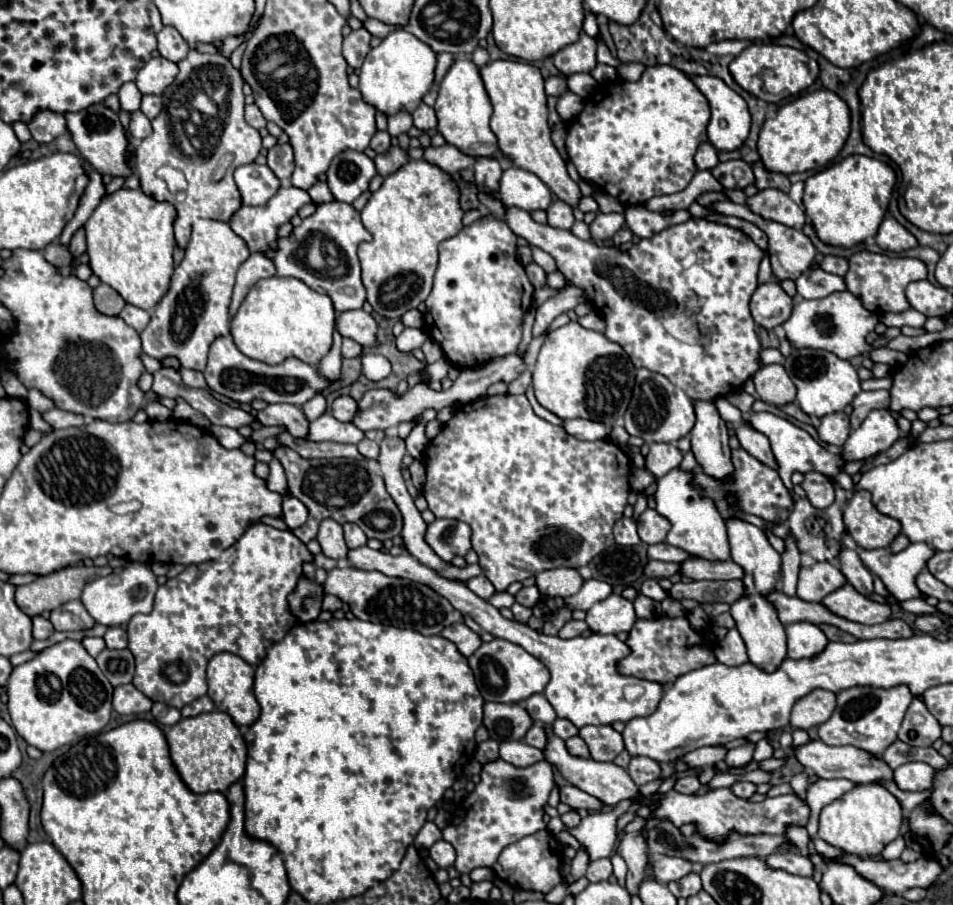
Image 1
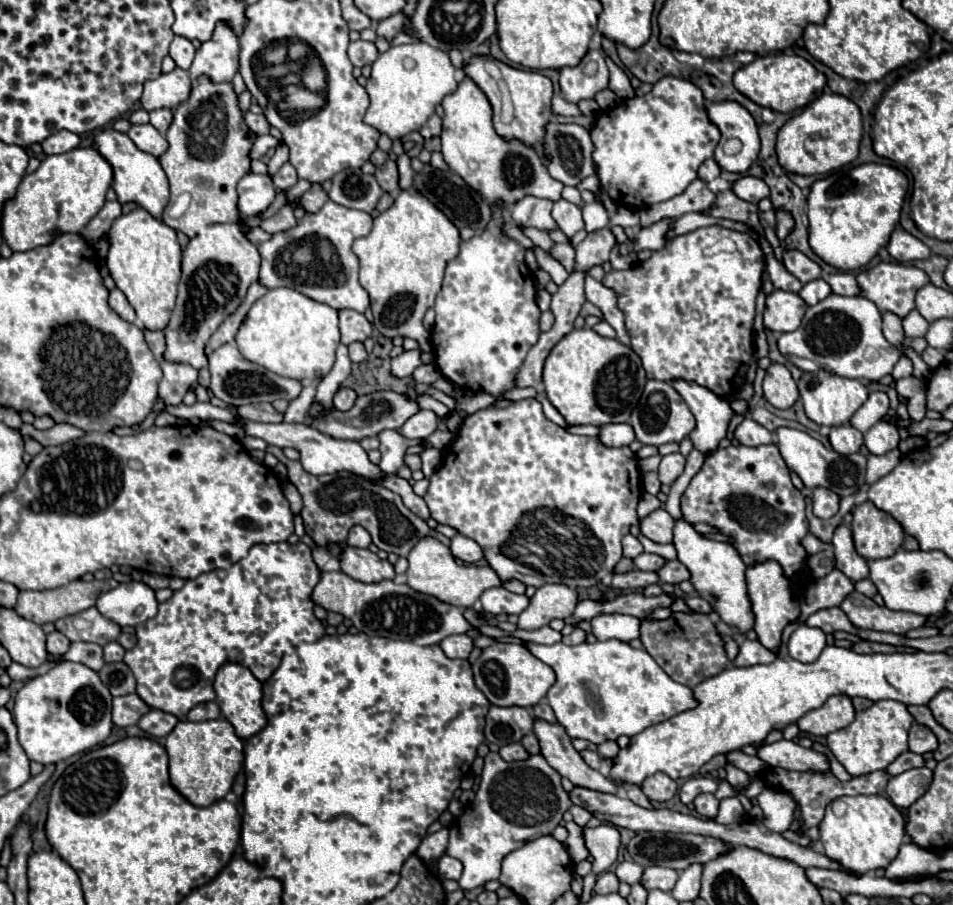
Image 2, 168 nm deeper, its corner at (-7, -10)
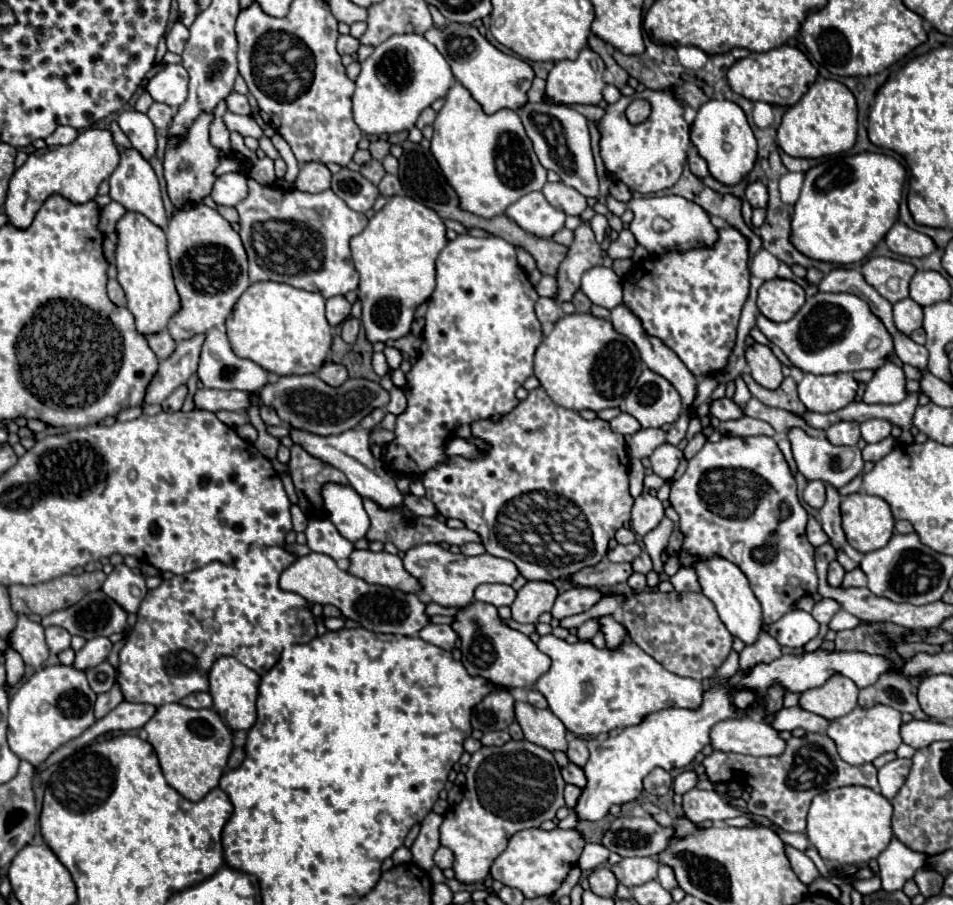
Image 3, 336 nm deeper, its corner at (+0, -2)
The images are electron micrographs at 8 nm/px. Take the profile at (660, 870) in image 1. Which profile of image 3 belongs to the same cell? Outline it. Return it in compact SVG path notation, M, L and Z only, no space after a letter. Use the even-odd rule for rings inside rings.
M621 858L617 864L611 866L611 872L621 884L633 888L649 880L655 880L657 868L659 864L655 862L655 858Z

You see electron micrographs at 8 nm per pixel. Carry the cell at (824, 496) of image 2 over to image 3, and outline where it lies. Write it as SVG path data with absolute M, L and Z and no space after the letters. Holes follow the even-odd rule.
M811 480L811 482L807 482L807 488L805 488L805 492L803 492L803 500L805 500L811 508L819 510L819 508L825 504L825 484L823 484L821 480Z

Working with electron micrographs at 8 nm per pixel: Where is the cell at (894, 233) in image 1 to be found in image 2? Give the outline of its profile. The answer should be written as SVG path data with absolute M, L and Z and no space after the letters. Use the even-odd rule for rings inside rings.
M896 228L890 236L890 242L886 246L888 254L898 262L912 262L912 260L924 260L932 252L926 244L922 244L918 238L908 234L902 228Z

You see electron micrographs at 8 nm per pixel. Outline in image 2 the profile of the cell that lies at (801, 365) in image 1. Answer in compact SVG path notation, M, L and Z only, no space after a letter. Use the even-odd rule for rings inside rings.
M804 372L798 380L798 390L806 416L816 424L824 426L846 424L852 418L852 414L868 400L868 388L860 380L834 376L832 372Z

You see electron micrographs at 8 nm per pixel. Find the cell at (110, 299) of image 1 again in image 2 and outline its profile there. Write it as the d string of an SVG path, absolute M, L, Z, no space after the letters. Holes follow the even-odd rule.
M114 288L114 290L110 292L110 300L108 300L108 304L110 304L110 308L112 308L120 318L124 318L124 320L128 320L128 322L134 322L134 320L136 320L136 312L134 312L134 308L128 304L126 296L124 296L118 288Z

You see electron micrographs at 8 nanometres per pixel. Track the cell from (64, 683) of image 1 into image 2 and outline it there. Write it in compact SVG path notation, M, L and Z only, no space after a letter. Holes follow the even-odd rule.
M58 662L44 676L28 680L14 700L18 740L30 760L54 764L102 744L112 730L112 696L98 672L80 662Z

